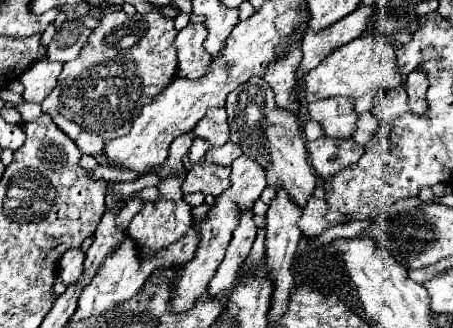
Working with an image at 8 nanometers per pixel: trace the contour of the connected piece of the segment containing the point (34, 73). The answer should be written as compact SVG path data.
M41 59L35 65L31 65L29 71L25 71L19 77L21 83L25 85L23 99L29 103L41 103L53 91L61 69L63 69L63 63L49 61L49 59Z

